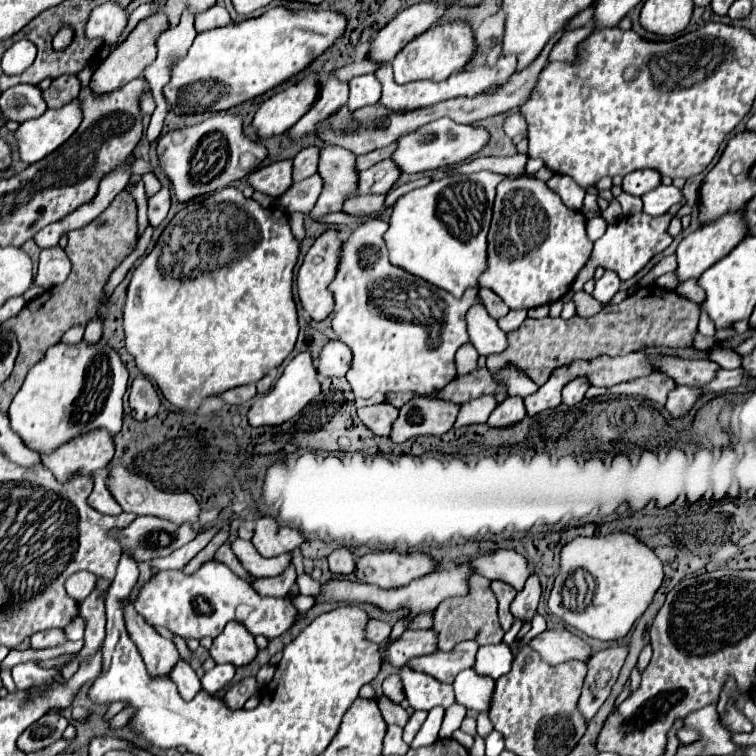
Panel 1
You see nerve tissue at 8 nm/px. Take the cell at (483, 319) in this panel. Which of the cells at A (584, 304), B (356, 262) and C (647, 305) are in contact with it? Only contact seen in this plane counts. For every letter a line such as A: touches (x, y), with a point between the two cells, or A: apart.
A: apart
B: touches (466, 321)
C: touches (504, 349)

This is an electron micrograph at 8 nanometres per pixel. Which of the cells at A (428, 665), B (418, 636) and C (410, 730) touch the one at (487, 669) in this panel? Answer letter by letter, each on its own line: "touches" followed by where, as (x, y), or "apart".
A: touches (475, 656)
B: apart
C: apart

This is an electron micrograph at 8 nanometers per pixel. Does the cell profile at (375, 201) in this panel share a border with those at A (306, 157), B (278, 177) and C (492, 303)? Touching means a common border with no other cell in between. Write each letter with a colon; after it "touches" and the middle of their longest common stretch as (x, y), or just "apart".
A: apart
B: apart
C: apart

